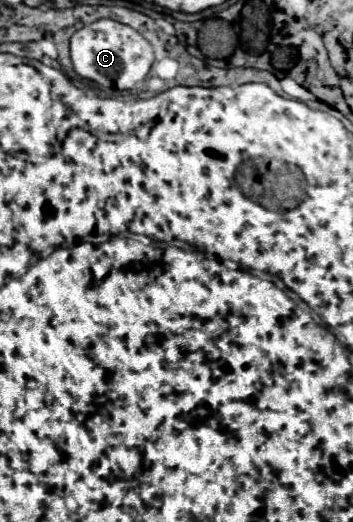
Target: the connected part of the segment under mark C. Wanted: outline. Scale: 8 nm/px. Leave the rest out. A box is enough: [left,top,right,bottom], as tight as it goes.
[71,19,153,91]

